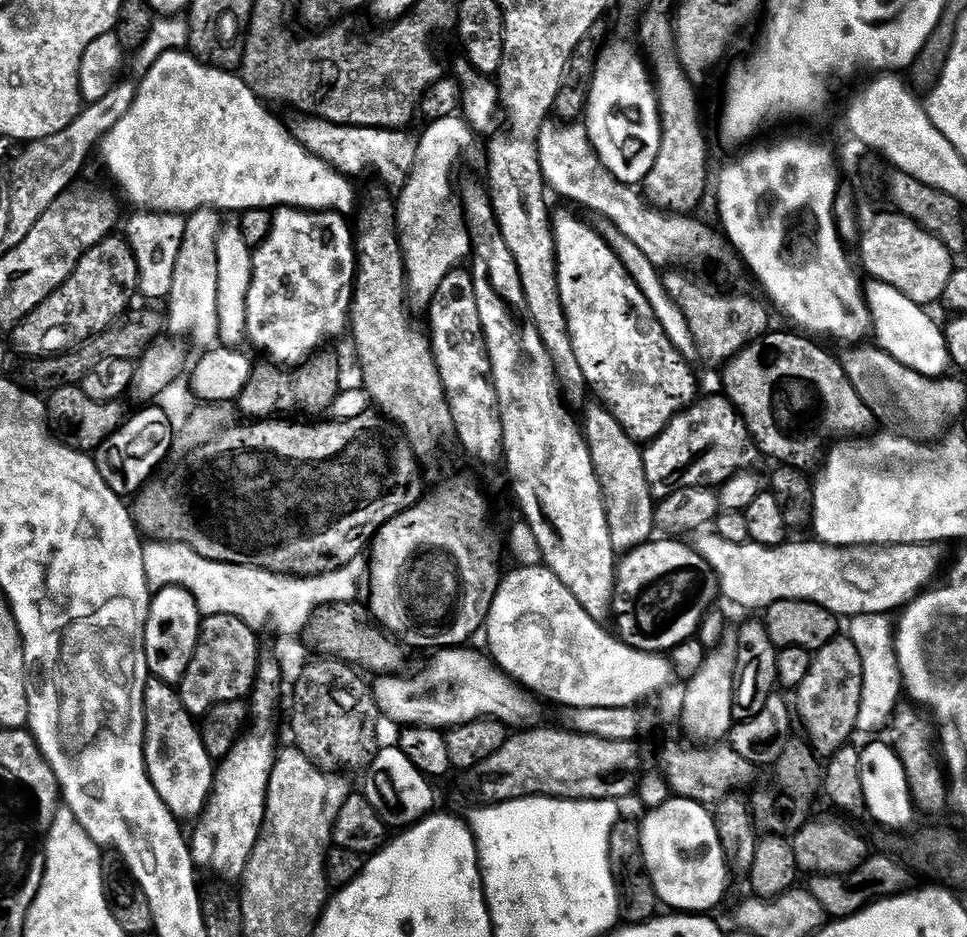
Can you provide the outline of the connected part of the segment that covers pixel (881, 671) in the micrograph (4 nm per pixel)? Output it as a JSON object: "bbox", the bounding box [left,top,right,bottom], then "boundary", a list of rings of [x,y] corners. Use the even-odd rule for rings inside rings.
{"bbox":[847,613,903,733],"boundary":[[[885,613],[853,616],[847,625],[848,638],[858,647],[863,664],[862,704],[859,706],[856,729],[859,733],[880,729],[893,712],[903,689],[903,676],[896,648],[896,626]]]}

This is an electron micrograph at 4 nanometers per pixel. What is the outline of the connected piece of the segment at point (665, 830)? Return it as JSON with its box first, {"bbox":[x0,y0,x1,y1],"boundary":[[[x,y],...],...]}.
{"bbox":[639,795,730,914],"boundary":[[[673,795],[657,808],[647,809],[644,820],[639,821],[640,849],[644,855],[644,867],[656,891],[656,899],[661,905],[669,904],[669,909],[680,914],[708,914],[711,908],[720,904],[726,884],[730,881],[728,864],[724,861],[724,851],[718,838],[715,815],[705,805],[687,800],[685,796]]]}

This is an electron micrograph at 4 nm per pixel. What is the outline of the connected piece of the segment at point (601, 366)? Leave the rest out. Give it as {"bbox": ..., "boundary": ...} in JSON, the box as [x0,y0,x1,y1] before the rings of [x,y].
{"bbox":[552,212,697,442],"boundary":[[[556,212],[552,217],[552,231],[556,234],[556,265],[558,266],[558,284],[560,286],[560,297],[562,298],[562,306],[564,313],[568,319],[568,333],[572,339],[574,346],[574,355],[578,358],[578,364],[581,366],[582,374],[585,375],[587,387],[594,393],[595,399],[603,404],[609,412],[614,414],[614,418],[622,426],[622,430],[626,430],[626,434],[630,439],[637,442],[651,442],[656,440],[660,435],[668,429],[673,419],[679,416],[681,412],[687,412],[693,404],[697,403],[696,396],[696,376],[692,373],[692,368],[685,356],[679,352],[674,346],[674,342],[670,340],[666,334],[666,330],[662,328],[662,322],[658,322],[658,318],[654,314],[654,310],[650,306],[650,302],[646,302],[646,294],[642,294],[642,290],[638,290],[638,286],[633,282],[627,270],[624,269],[622,263],[616,256],[616,252],[610,247],[608,241],[604,239],[599,231],[588,225],[576,217],[571,216],[568,212]]]}

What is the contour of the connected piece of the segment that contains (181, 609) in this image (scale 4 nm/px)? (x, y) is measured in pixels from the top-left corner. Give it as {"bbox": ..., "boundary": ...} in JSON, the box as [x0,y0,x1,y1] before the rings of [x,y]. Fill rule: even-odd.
{"bbox":[146,586,202,686],"boundary":[[[170,586],[155,593],[146,630],[146,662],[148,671],[157,680],[176,686],[190,666],[190,658],[200,637],[202,613],[195,596],[186,589]]]}

